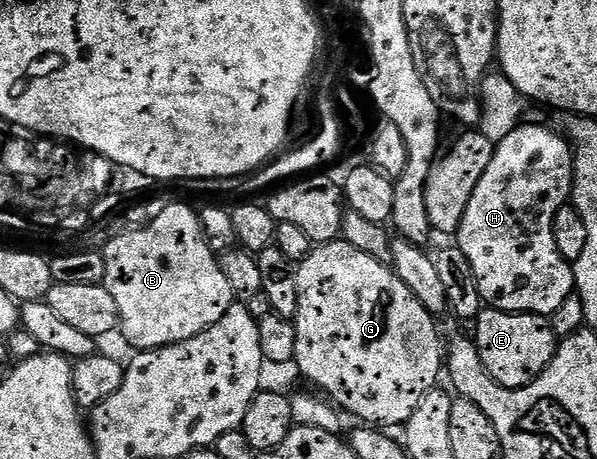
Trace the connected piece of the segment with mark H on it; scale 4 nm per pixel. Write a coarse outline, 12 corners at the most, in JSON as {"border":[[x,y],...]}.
{"border":[[541,124],[496,141],[456,247],[482,301],[549,318],[574,295],[555,214],[575,152]]}

